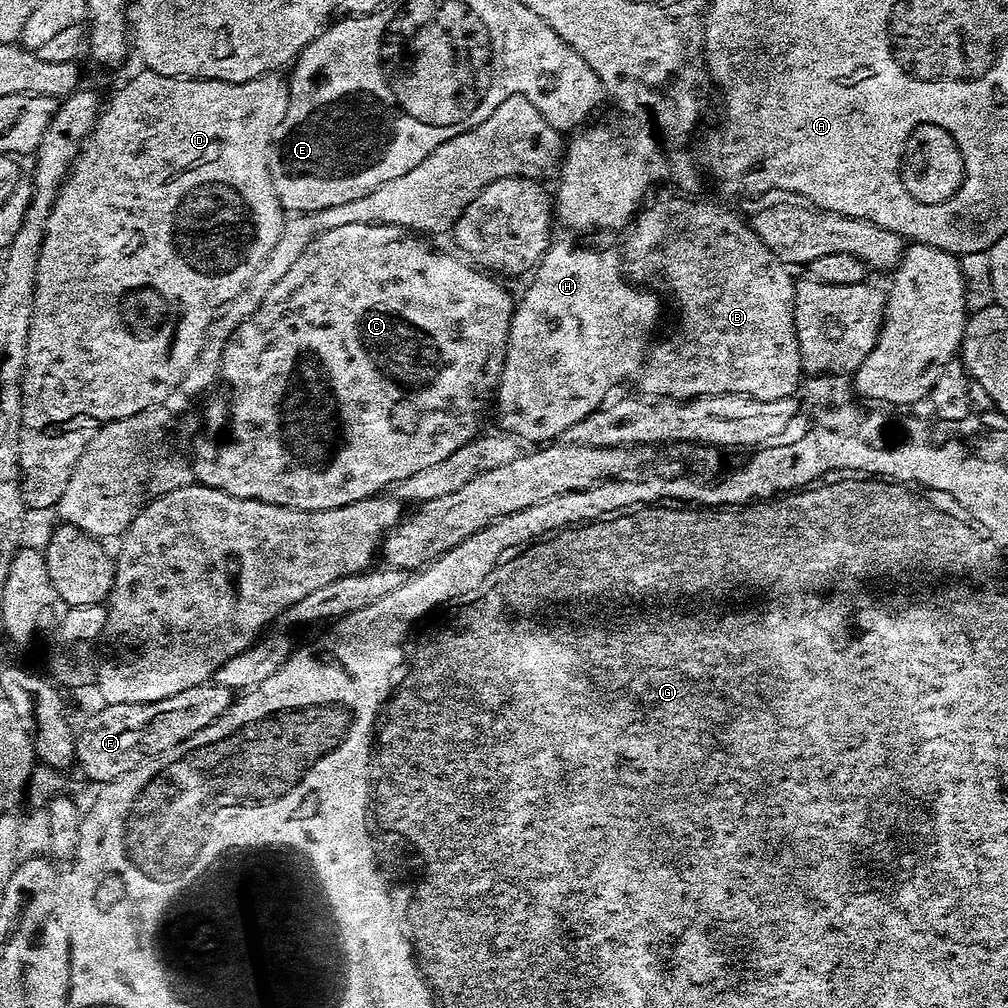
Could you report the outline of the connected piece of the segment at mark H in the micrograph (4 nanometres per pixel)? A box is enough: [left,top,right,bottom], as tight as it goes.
[494,243,660,446]

